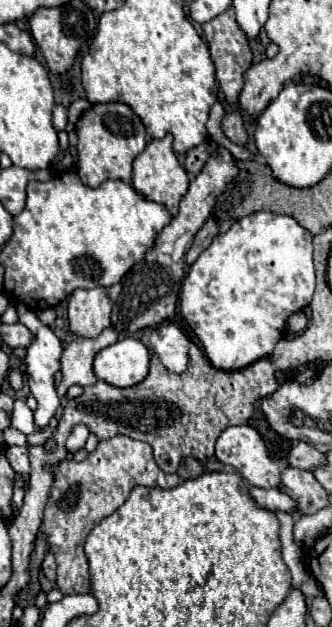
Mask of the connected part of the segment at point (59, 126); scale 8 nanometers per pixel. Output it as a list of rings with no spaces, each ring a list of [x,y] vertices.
[[[55,106],[53,108],[53,126],[57,132],[61,132],[67,124],[67,110],[63,106]]]

